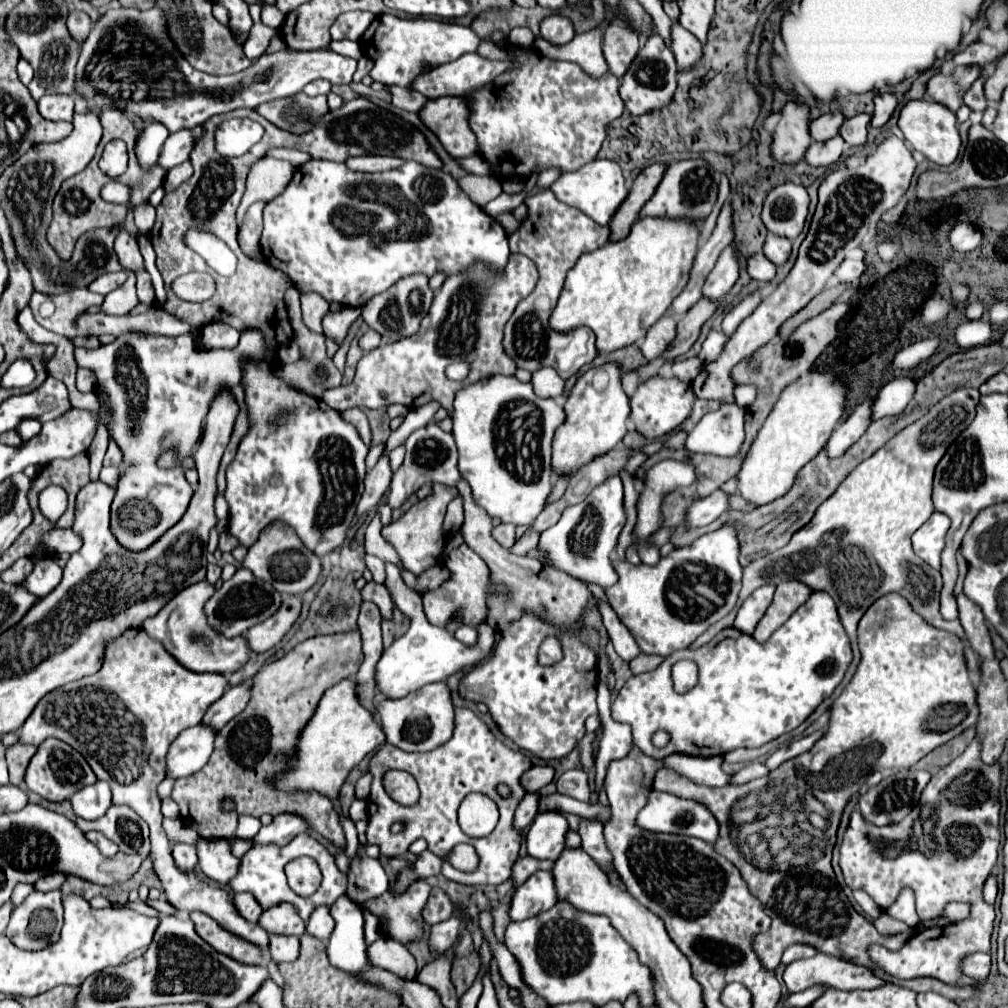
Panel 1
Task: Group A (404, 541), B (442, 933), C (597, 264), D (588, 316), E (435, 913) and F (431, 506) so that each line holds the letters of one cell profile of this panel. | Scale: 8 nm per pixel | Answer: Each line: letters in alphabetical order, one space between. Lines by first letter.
A F
B
C D
E

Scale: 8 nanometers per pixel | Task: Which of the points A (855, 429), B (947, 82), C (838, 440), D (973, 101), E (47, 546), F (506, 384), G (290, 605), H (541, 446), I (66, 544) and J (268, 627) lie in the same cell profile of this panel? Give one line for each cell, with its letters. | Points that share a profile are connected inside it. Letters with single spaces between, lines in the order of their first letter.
A C
B
D
E I
F H
G J

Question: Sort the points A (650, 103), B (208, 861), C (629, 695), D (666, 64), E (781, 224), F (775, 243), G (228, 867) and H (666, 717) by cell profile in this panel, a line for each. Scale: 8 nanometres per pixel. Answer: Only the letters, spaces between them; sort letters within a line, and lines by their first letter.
A D
B G
C H
E
F

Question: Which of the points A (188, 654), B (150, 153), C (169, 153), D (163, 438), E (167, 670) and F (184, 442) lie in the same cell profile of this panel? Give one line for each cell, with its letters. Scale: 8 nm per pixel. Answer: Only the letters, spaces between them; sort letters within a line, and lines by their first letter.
A
B
C
D F
E

